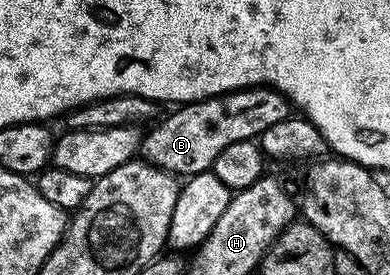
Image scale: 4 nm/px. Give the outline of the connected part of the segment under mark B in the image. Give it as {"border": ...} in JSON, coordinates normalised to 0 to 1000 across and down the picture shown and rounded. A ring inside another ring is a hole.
{"border":[[[613,320],[574,349],[492,364],[451,389],[418,440],[410,433],[362,509],[362,567],[379,596],[418,611],[459,647],[500,640],[549,615],[556,560],[597,516],[654,509],[690,458],[731,444],[751,418],[751,382],[705,320]]]}

